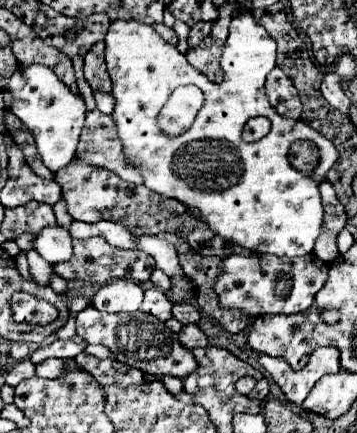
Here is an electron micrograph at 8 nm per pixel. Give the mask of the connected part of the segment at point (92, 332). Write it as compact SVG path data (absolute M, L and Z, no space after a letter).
M89 305L77 315L77 335L87 343L107 347L115 359L155 377L173 375L183 379L193 373L193 369L197 369L193 353L189 349L183 349L183 345L177 341L177 333L173 333L165 323L157 321L157 317L149 313L101 313L99 309L93 309L93 305Z

